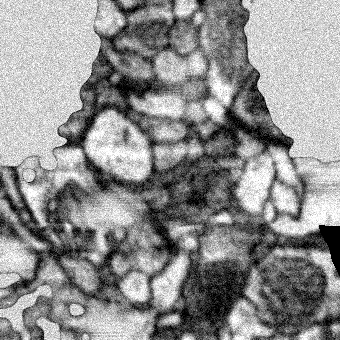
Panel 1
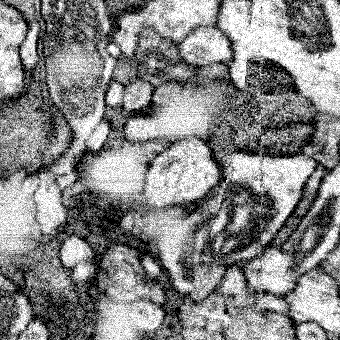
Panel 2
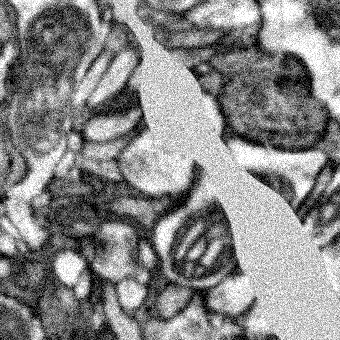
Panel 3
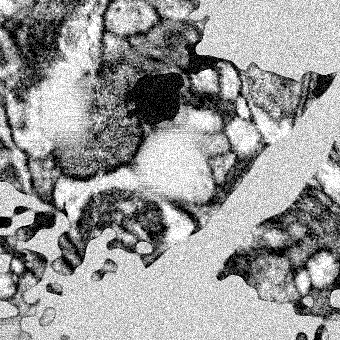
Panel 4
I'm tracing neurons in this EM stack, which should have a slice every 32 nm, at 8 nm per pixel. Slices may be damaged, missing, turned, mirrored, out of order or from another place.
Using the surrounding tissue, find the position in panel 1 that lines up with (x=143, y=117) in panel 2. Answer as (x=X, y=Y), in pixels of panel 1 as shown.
(x=162, y=92)

